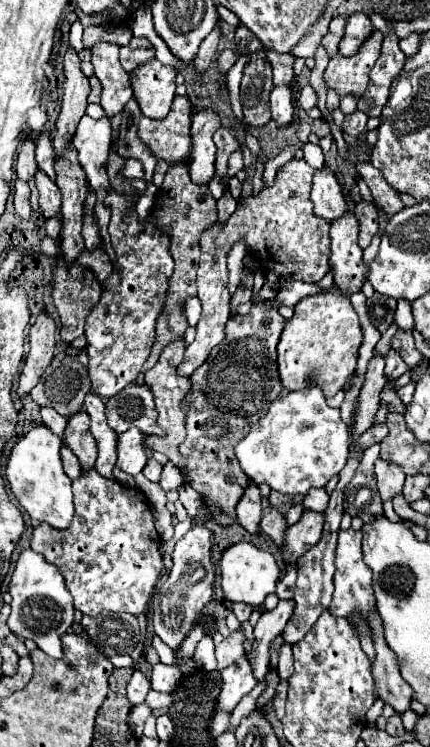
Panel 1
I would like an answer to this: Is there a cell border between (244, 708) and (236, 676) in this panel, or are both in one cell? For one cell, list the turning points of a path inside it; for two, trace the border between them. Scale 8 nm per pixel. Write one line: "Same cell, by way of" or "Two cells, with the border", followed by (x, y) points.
Two cells, with the border (230, 714), (235, 710), (239, 701), (244, 696), (247, 696), (247, 693), (257, 684)

